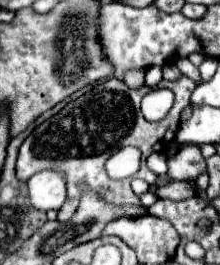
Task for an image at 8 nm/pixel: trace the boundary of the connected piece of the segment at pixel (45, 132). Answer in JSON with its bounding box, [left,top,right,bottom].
[16,77,196,221]

